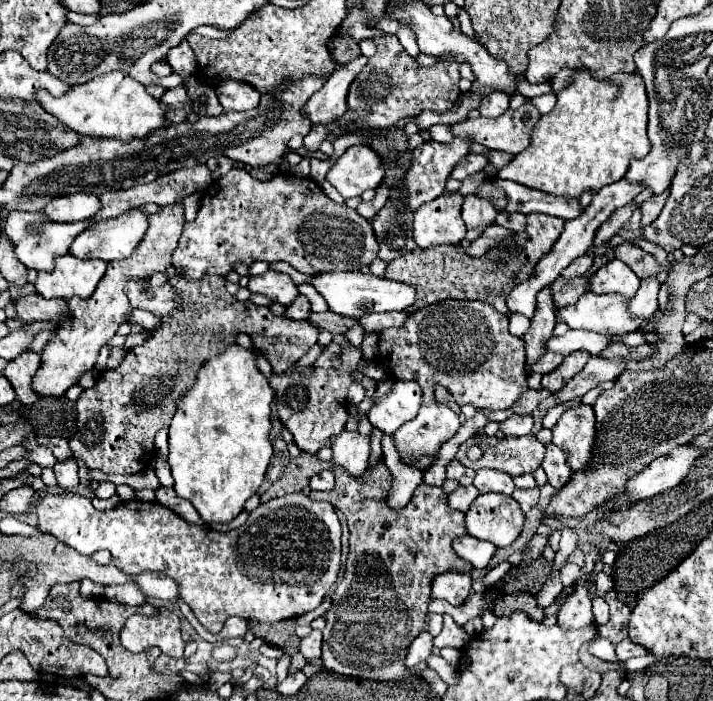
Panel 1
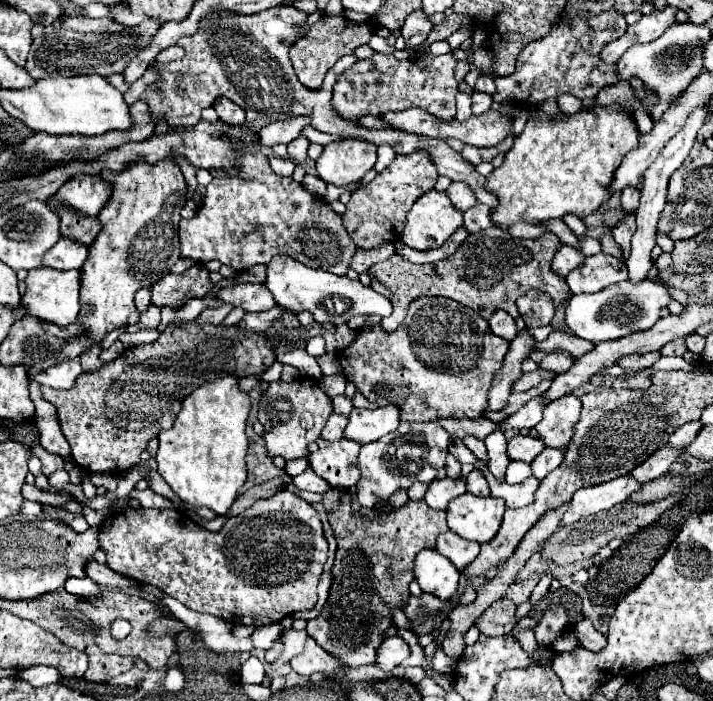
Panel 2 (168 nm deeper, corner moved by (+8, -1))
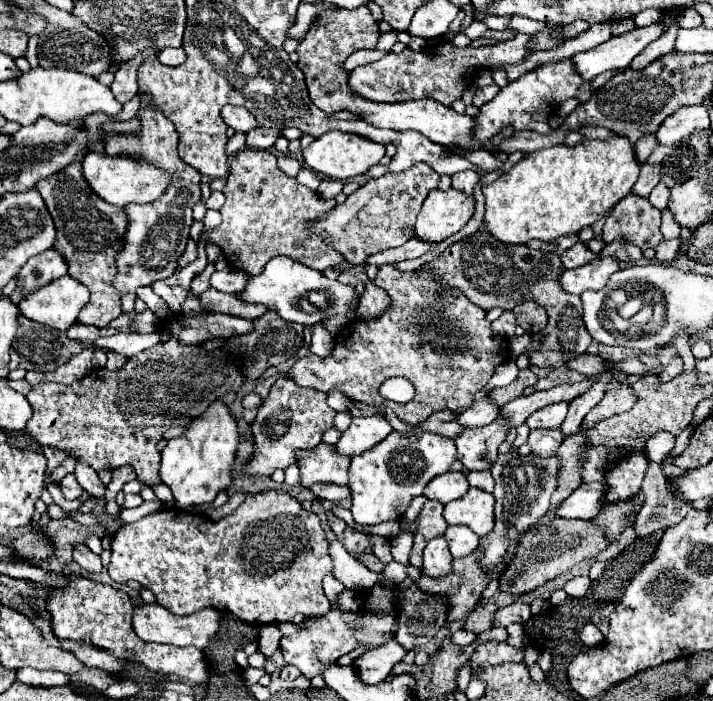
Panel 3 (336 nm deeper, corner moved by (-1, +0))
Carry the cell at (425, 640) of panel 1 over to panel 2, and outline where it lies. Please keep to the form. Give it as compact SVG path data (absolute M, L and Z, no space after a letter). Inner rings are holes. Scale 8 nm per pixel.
M389 636L377 652L379 652L377 654L377 666L391 672L395 666L399 666L403 660L409 658L411 648L401 636Z

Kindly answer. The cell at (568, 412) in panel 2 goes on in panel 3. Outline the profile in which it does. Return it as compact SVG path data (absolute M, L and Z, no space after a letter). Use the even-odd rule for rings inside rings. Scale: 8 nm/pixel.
M556 403L556 405L548 405L544 409L538 409L534 411L528 419L526 419L526 425L530 429L538 429L538 427L544 427L544 429L556 429L562 425L564 417L566 417L566 411L568 411L568 403Z

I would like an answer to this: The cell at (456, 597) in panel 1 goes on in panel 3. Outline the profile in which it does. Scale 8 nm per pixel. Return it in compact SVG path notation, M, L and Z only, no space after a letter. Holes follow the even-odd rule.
M442 535L430 539L424 549L422 573L428 577L444 577L446 573L450 573L450 569L452 569L452 557L446 539Z

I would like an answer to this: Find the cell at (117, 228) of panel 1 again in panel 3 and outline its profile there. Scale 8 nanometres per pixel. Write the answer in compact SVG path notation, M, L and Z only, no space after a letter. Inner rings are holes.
M48 249L46 253L30 257L22 269L16 273L18 289L22 291L22 297L28 297L34 293L34 289L40 289L42 285L48 285L54 279L60 279L68 273L66 261L62 261L62 255L54 249Z

